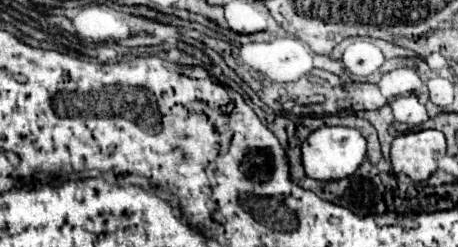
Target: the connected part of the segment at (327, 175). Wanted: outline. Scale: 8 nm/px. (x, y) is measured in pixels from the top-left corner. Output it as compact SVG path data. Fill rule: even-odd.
M320 127L302 141L302 167L306 177L316 181L338 181L350 177L366 157L366 141L352 127Z

